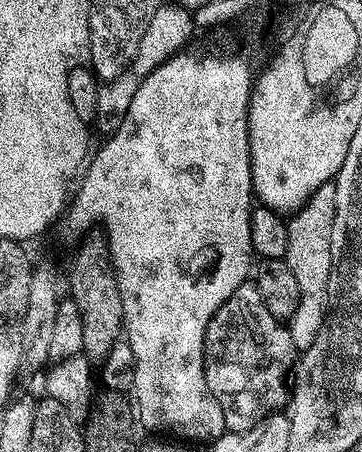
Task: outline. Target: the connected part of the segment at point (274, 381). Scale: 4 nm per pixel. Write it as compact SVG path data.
M256 284L240 285L225 300L223 307L215 311L205 336L207 387L217 396L217 402L223 411L223 423L226 430L231 433L242 433L255 427L270 413L278 412L286 404L287 378L294 365L295 350L288 328L282 322L277 321L275 315L271 315L271 311L267 311L267 303L263 303L263 295L259 295Z

